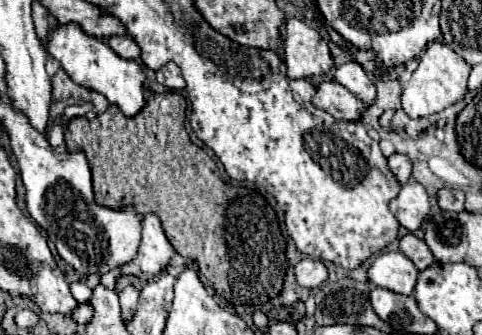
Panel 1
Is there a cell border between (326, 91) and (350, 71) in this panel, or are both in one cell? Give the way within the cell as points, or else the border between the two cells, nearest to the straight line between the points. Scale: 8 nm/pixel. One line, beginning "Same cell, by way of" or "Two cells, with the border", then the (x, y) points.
Two cells, with the border (335, 81), (342, 84), (349, 92), (355, 94), (367, 106)

